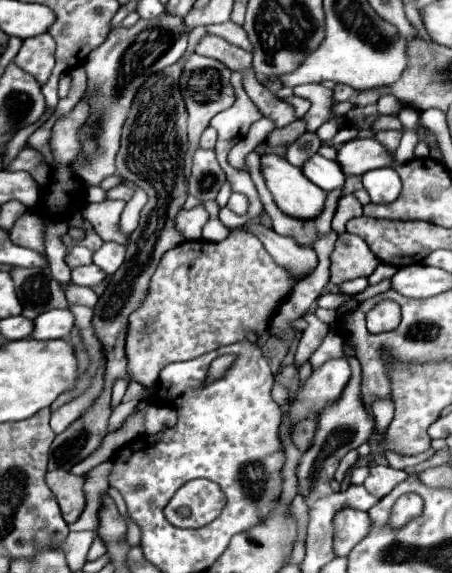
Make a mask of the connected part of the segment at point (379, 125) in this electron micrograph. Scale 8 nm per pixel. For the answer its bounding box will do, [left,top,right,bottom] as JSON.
[374,116,402,132]

